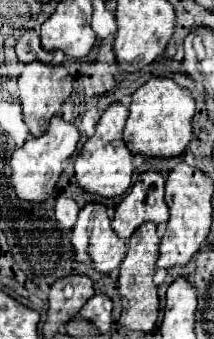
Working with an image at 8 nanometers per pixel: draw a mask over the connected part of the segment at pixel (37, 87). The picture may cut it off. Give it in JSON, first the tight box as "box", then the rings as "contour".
{"box":[18,61,72,135],"contour":[[[32,61],[30,65],[24,65],[22,75],[18,77],[20,87],[20,103],[24,111],[24,121],[32,135],[42,135],[48,127],[48,121],[52,115],[60,111],[60,105],[70,97],[72,93],[72,75],[64,65],[42,65],[40,61]]]}

